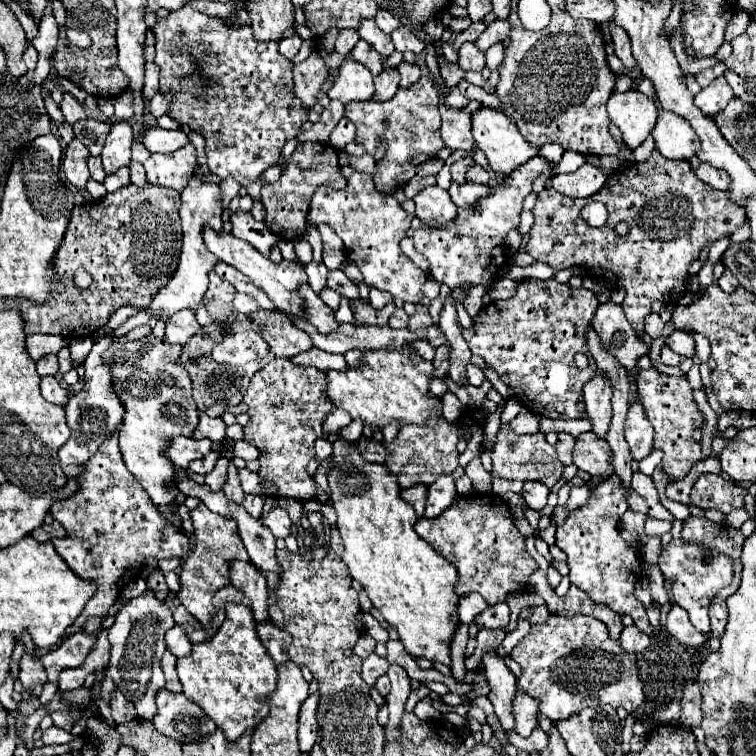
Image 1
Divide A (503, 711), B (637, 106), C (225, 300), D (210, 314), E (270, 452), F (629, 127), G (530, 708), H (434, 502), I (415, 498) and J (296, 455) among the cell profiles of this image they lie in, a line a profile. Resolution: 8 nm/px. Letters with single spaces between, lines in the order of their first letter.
A
B F
C D
E J
G
H
I

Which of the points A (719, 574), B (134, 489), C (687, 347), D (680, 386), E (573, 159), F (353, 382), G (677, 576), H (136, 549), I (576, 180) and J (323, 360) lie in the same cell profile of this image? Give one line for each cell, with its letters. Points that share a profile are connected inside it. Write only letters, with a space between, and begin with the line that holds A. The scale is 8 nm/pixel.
A G
B H
C
D
E
F
I
J

